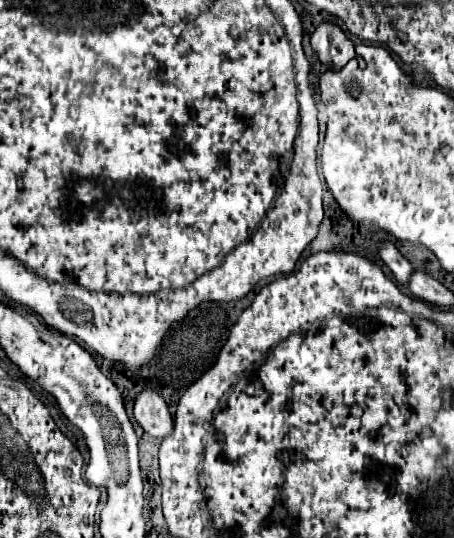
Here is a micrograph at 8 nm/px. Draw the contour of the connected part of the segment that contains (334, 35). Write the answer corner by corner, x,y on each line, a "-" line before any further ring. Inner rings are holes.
323,22
317,26
311,36
311,48
327,68
343,68
351,58
355,58
353,42
337,24
331,22

